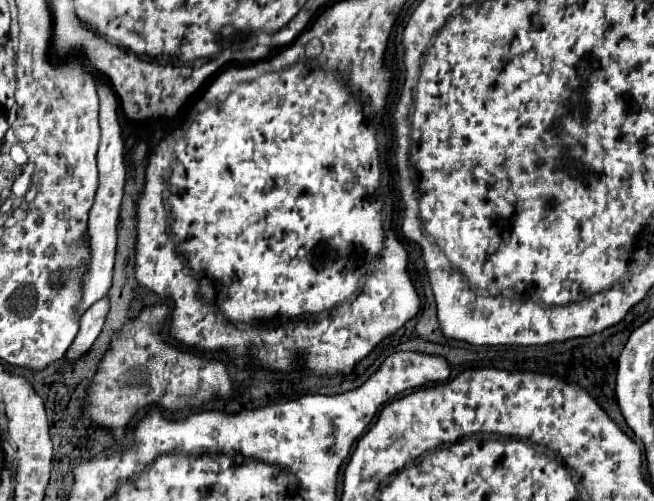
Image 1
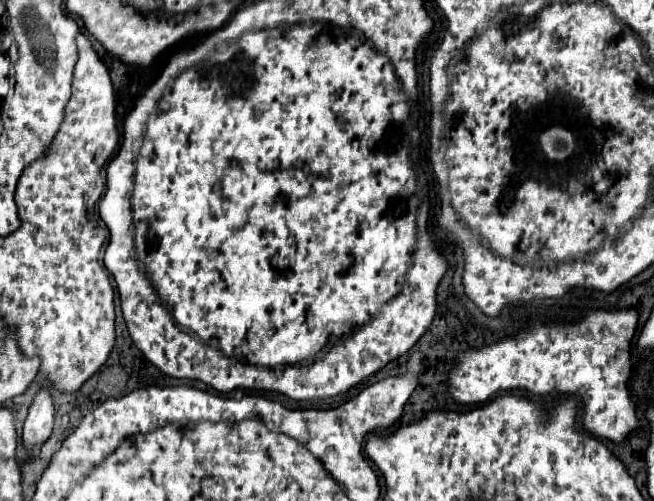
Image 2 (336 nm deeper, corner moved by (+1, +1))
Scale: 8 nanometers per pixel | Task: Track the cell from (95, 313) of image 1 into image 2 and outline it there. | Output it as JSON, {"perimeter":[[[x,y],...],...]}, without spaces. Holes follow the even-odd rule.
{"perimeter":[[[42,387],[38,391],[38,395],[34,397],[28,417],[24,421],[22,441],[26,447],[34,447],[38,443],[44,443],[50,437],[52,425],[54,425],[54,415],[56,415],[56,407],[54,407],[52,393],[48,387]]]}

